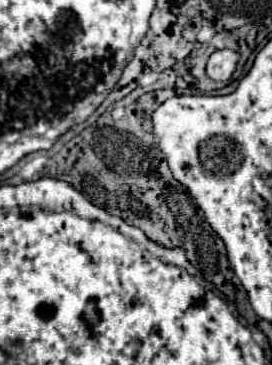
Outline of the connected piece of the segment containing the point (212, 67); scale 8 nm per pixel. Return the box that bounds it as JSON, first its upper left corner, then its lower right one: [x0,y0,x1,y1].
[206,49,238,83]

